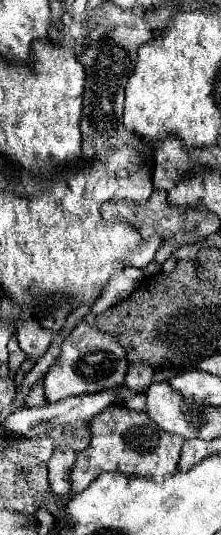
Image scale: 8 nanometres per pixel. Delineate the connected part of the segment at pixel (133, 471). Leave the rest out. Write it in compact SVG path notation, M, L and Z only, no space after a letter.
M111 404L95 414L89 422L91 442L83 452L77 452L69 482L71 492L83 492L101 472L121 472L127 476L145 476L159 480L177 470L179 452L185 438L159 428L145 412L129 410L123 404Z

